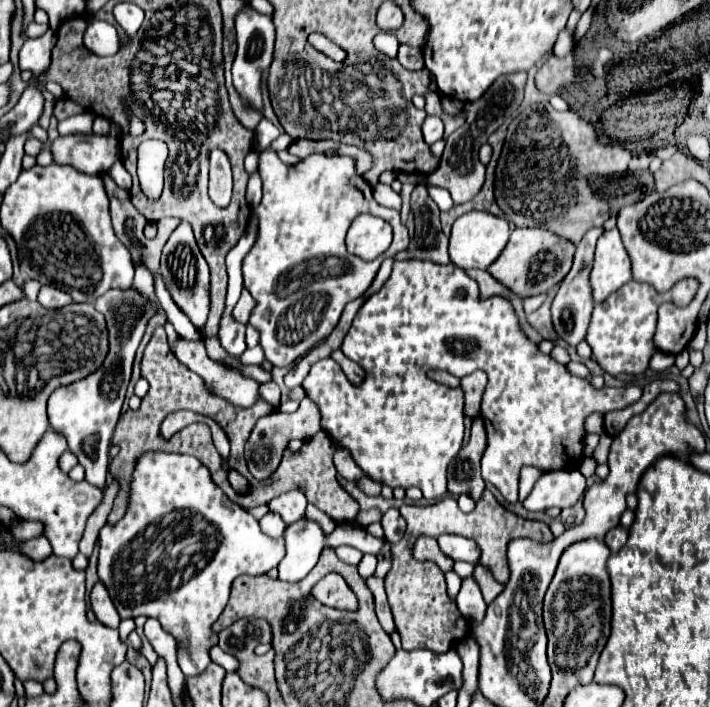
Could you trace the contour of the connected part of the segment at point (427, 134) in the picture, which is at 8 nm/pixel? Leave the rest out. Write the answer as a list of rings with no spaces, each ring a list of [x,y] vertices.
[[[427,115],[421,129],[423,129],[423,137],[425,137],[427,145],[433,145],[435,141],[439,141],[443,137],[443,121],[437,115]]]

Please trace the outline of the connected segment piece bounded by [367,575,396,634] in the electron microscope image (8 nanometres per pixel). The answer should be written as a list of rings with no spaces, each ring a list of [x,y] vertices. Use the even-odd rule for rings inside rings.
[[[375,575],[369,577],[369,579],[367,579],[367,587],[369,587],[371,593],[373,593],[375,611],[381,626],[388,634],[391,634],[396,630],[396,626],[381,579],[375,577]]]

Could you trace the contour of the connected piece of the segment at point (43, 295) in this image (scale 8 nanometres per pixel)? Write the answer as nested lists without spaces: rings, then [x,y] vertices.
[[[43,285],[41,291],[39,291],[39,299],[37,299],[43,307],[47,309],[59,309],[59,307],[65,307],[69,305],[73,299],[71,295],[67,295],[65,291],[59,291],[55,287],[49,287],[49,285]]]

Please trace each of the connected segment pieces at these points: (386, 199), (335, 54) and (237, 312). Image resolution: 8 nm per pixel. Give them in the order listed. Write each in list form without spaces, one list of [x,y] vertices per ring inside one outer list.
[[[379,183],[377,187],[375,187],[375,191],[373,191],[373,197],[375,197],[375,201],[379,203],[379,205],[383,205],[383,207],[389,207],[389,209],[401,209],[401,197],[399,197],[399,193],[395,193],[389,185],[383,185],[383,183]]]
[[[311,33],[309,35],[309,43],[317,49],[317,51],[321,51],[321,53],[325,53],[327,57],[331,57],[333,61],[345,61],[345,57],[347,57],[347,53],[339,47],[339,45],[335,45],[333,41],[329,41],[325,35],[321,35],[321,33]]]
[[[243,291],[239,303],[237,303],[235,309],[233,309],[233,319],[239,319],[239,323],[247,323],[253,307],[255,307],[255,301],[253,301],[251,293],[249,293],[249,291]]]

